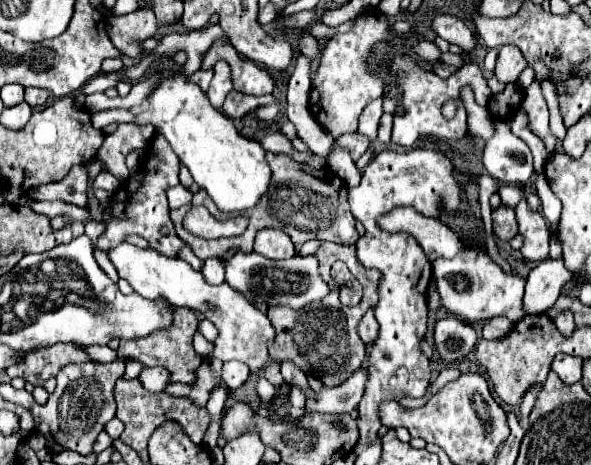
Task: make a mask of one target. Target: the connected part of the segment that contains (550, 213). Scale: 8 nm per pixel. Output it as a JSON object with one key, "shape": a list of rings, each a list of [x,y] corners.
{"shape":[[[537,171],[535,173],[535,189],[537,189],[537,195],[541,199],[541,213],[543,217],[553,225],[559,221],[559,215],[561,215],[561,201],[553,195],[553,191],[549,189],[547,181],[545,181],[545,175],[543,171]]]}

